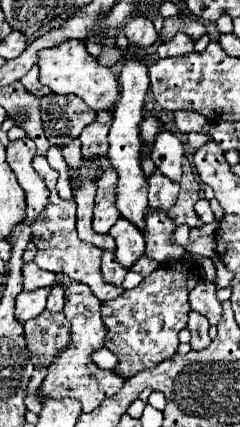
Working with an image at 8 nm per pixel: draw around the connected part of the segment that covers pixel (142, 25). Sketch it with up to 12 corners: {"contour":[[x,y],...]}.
{"contour":[[147,16],[129,18],[123,26],[129,42],[149,48],[157,40]]}

